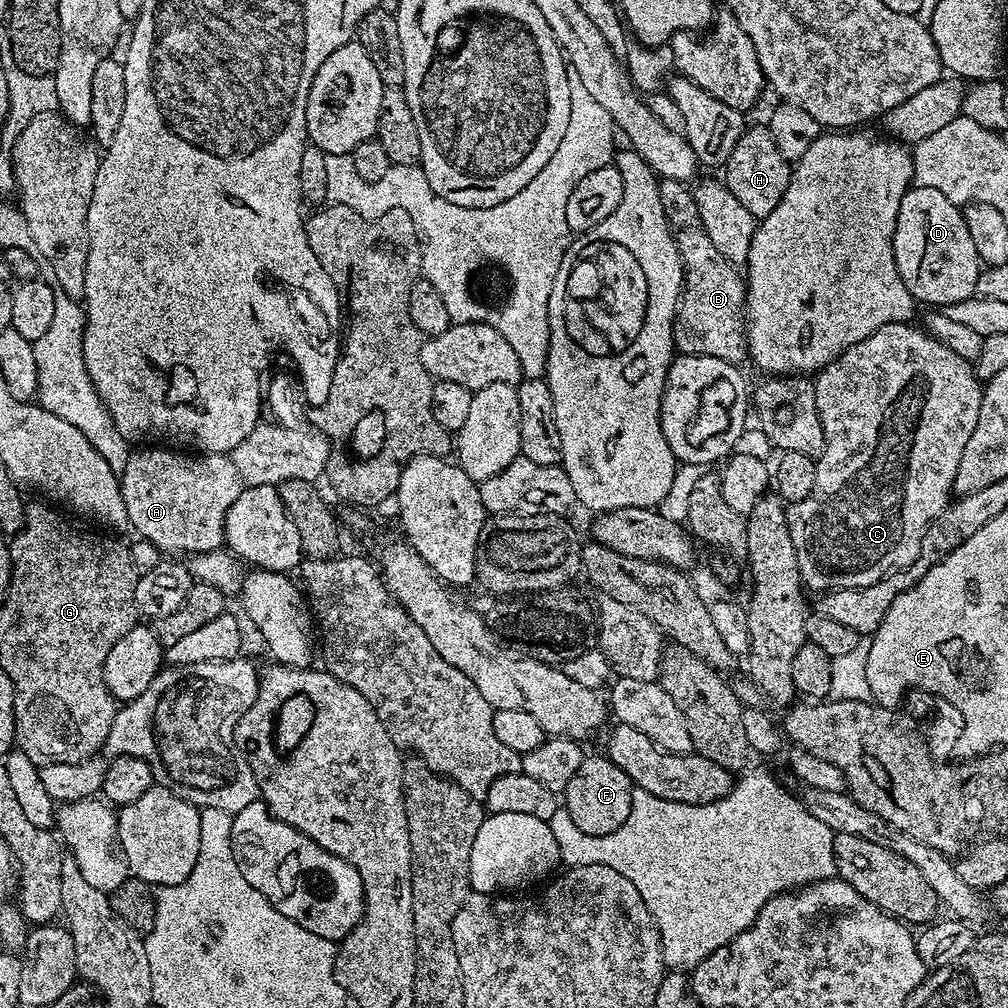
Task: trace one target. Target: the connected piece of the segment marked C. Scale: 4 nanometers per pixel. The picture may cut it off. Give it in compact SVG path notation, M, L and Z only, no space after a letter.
M908 322L887 324L878 329L873 336L866 337L858 347L840 353L838 359L829 363L815 377L817 380L814 380L818 418L824 431L824 450L816 460L814 496L820 498L820 504L824 504L824 508L820 508L820 516L816 515L816 520L810 520L812 532L808 532L808 536L816 536L816 540L832 540L832 584L861 584L864 590L872 590L879 580L884 580L921 559L923 538L928 528L933 527L935 520L950 503L952 488L957 487L956 475L962 462L962 454L966 450L966 442L970 442L978 426L978 414L984 401L984 388L973 361L959 357L942 341L935 340L926 331L919 327L911 328L912 326Z

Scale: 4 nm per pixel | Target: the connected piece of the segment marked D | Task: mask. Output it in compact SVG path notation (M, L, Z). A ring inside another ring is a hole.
M916 186L901 198L892 253L913 301L928 304L924 306L951 306L977 295L976 283L982 273L980 256L974 250L963 211L938 190Z

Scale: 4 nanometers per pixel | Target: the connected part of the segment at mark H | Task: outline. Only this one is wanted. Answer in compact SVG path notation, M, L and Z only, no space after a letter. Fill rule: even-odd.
M771 127L752 128L732 148L728 156L728 169L722 175L730 194L742 204L745 213L756 218L769 216L786 194L786 186L792 177L793 165L778 150Z

